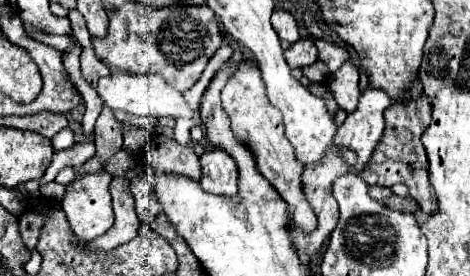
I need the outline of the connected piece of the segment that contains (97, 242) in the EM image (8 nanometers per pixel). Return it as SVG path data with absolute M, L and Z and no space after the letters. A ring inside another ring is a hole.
M114 178L110 183L110 194L115 215L115 222L112 228L102 236L92 240L92 242L82 244L80 248L110 252L116 246L126 244L126 242L130 242L136 236L136 232L140 228L140 220L138 220L136 210L134 210L134 198L132 198L128 182L124 178Z

